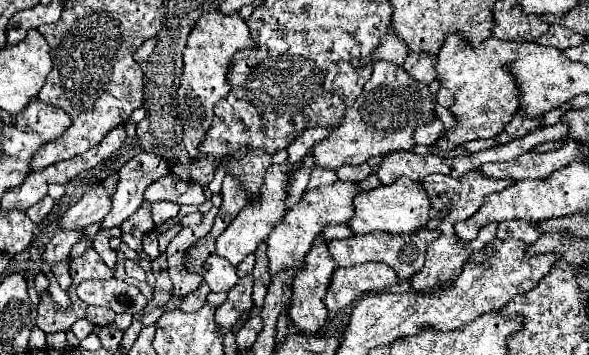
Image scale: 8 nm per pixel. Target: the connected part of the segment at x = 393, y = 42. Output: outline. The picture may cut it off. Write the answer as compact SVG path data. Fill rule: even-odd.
M388 29L388 35L382 37L382 41L378 43L378 49L370 57L366 57L364 65L374 65L376 61L390 61L402 67L406 57L408 57L408 47L404 45L404 41L398 39L398 35L392 29Z

